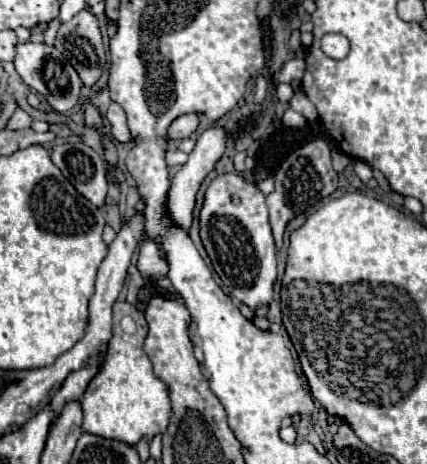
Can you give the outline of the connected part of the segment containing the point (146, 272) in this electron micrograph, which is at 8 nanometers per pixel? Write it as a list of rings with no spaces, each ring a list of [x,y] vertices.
[[[146,237],[140,245],[140,253],[138,253],[138,263],[136,263],[140,275],[144,279],[152,279],[152,281],[160,281],[168,275],[168,263],[162,257],[160,247],[156,247],[152,237]]]

